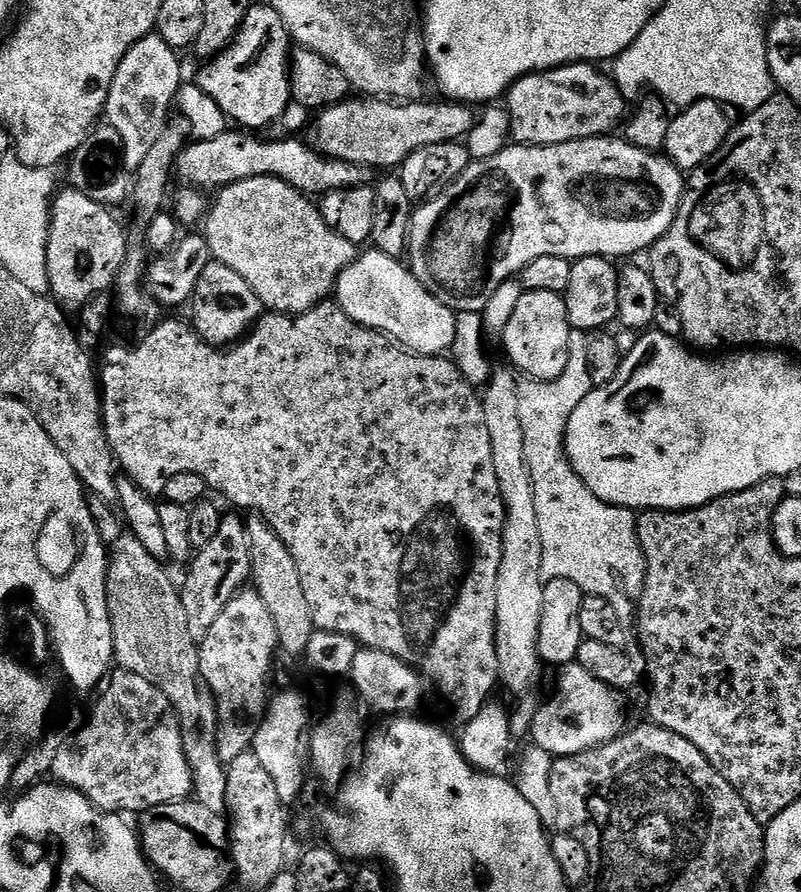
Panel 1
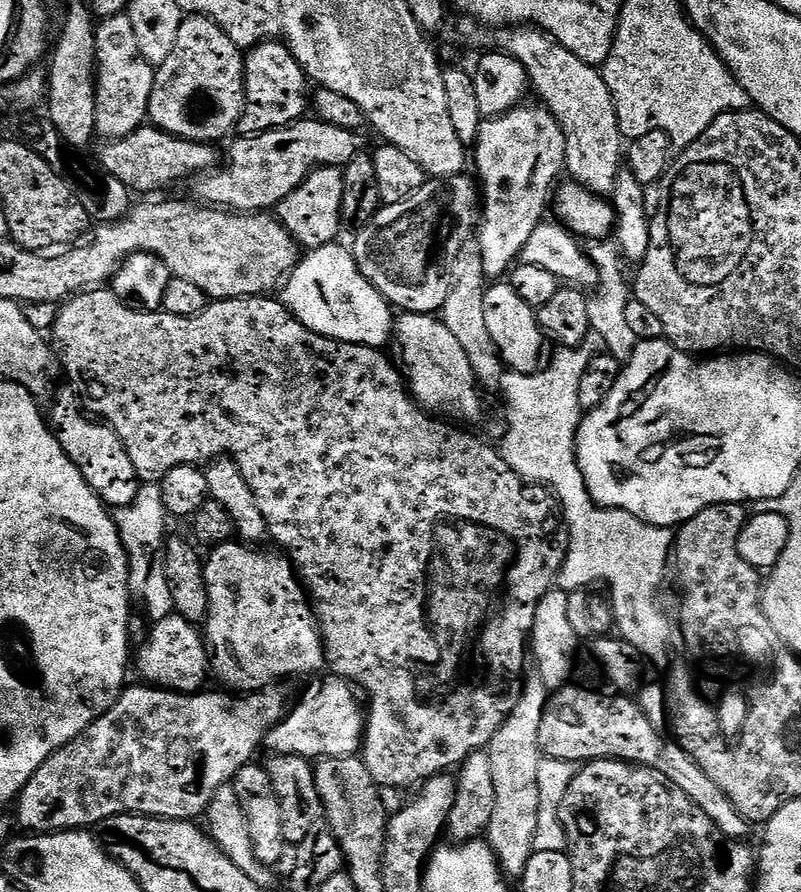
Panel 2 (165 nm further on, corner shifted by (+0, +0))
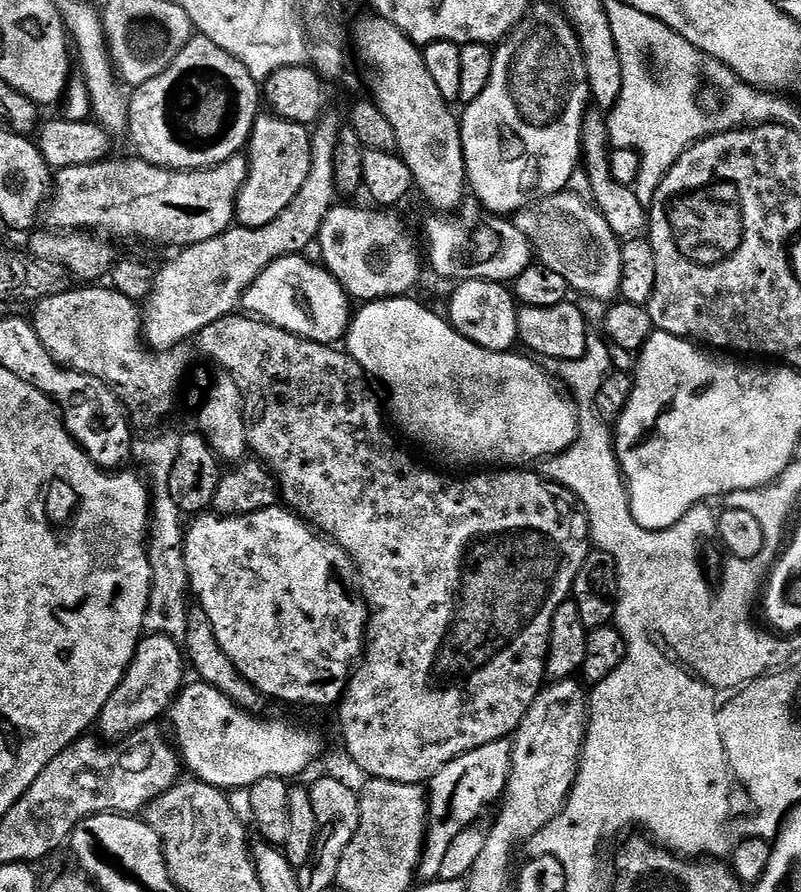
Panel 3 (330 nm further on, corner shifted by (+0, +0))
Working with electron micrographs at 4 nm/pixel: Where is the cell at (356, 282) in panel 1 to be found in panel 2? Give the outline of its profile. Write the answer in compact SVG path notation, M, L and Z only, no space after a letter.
M337 242L311 249L297 264L296 269L288 275L288 279L284 281L282 303L304 326L326 338L383 349L384 343L387 340L391 341L394 336L393 305L389 304L388 299L368 281L366 274L362 274L355 256L347 247L343 248L342 245L343 243Z

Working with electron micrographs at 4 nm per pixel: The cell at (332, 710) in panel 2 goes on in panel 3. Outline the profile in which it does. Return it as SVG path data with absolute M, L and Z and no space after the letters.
M203 682L189 683L181 691L177 701L167 713L166 720L172 723L171 735L182 761L195 779L221 790L247 790L262 778L288 780L304 772L320 756L320 740L312 732L299 732L280 720L259 720L256 714L236 707L234 701Z

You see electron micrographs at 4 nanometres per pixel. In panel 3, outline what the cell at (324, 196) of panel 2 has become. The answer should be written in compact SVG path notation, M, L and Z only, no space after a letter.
M275 114L257 116L252 127L252 137L246 145L248 176L236 196L236 220L239 227L257 228L274 222L306 183L312 161L312 137L309 129Z

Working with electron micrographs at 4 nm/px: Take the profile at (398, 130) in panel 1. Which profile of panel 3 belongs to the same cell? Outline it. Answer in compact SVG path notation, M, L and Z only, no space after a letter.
M243 155L232 156L212 168L195 170L159 168L139 158L112 159L105 158L98 164L61 168L55 173L42 212L43 219L48 219L49 229L87 230L93 234L107 234L109 237L137 236L152 244L173 244L173 249L179 250L189 244L206 242L233 227L236 220L236 196L248 176L248 162Z

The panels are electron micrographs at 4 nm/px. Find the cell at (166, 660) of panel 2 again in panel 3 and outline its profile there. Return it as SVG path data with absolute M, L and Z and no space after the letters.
M145 635L136 647L136 653L122 682L114 690L114 694L110 694L106 706L100 711L99 735L105 741L115 742L134 734L139 728L155 725L156 719L160 715L161 719L171 709L185 687L184 668L186 672L186 656L177 641L169 636Z

